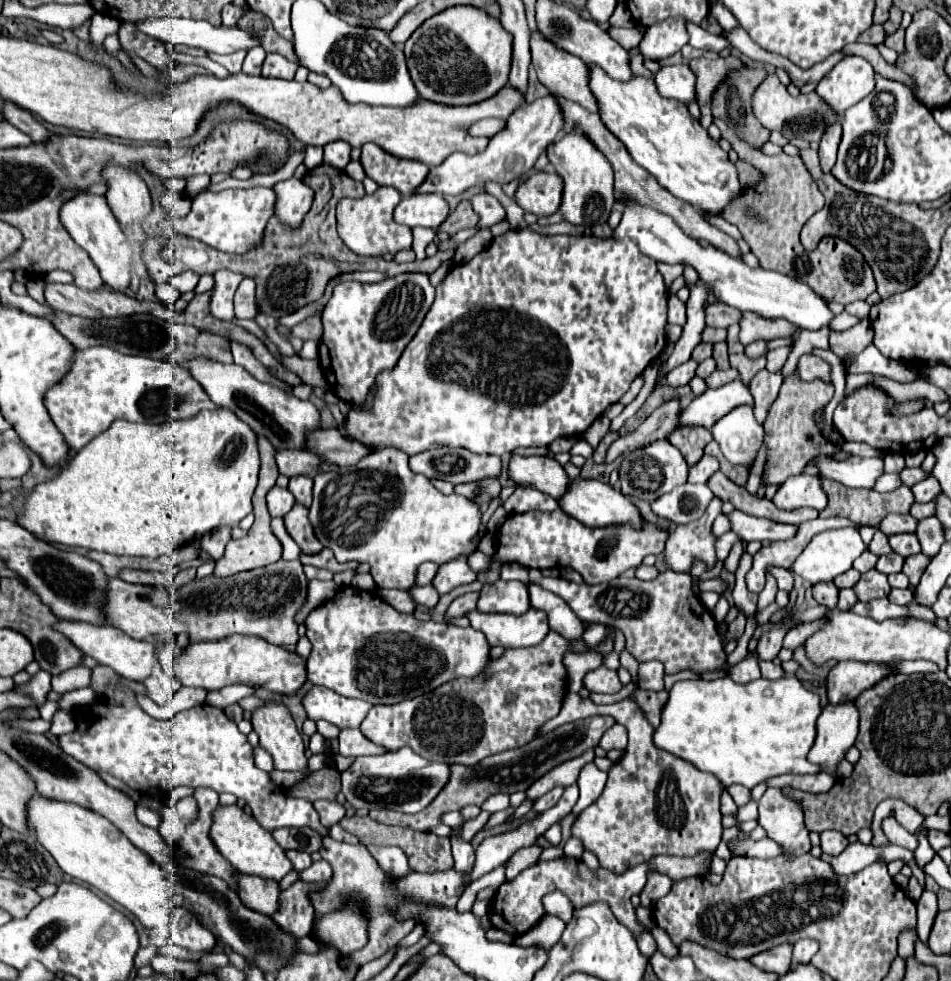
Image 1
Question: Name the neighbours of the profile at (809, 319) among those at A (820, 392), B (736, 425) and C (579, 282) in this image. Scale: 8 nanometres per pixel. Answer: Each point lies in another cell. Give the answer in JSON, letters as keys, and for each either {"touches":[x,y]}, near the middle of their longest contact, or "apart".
{"A":"apart","B":"apart","C":{"touches":[636,246]}}

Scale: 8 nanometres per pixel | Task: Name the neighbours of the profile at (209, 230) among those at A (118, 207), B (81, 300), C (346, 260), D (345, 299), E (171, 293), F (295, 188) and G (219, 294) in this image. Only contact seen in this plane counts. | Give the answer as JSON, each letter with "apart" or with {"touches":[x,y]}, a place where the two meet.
{"A":"apart","B":"apart","C":{"touches":[227,251]},"D":"apart","E":"apart","F":{"touches":[275,200]},"G":"apart"}

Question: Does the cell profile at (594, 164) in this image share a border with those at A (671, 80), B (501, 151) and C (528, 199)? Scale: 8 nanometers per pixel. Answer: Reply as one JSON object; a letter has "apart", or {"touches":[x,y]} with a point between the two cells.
{"A":"apart","B":{"touches":[552,142]},"C":{"touches":[562,185]}}

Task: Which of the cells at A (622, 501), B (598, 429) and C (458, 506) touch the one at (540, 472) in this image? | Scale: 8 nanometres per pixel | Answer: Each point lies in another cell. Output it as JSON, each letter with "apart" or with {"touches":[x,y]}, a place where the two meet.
{"A":{"touches":[566,491]},"B":"apart","C":"apart"}

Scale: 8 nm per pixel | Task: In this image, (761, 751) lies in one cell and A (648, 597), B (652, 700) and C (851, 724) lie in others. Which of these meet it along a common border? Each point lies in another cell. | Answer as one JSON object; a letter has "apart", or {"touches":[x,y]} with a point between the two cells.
{"A":{"touches":[739,682]},"B":{"touches":[661,708]},"C":{"touches":[813,742]}}

